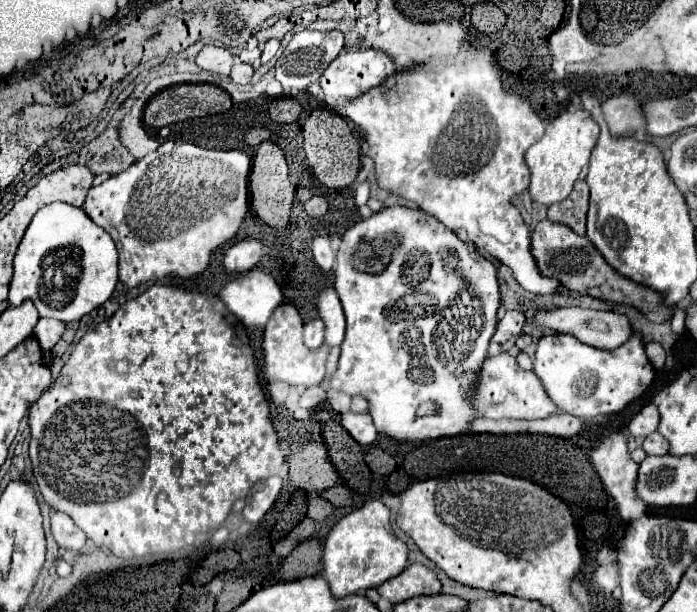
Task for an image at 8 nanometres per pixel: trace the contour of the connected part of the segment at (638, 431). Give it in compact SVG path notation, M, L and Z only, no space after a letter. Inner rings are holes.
M647 404L629 424L629 432L637 438L637 436L649 436L657 430L659 424L659 412L657 408L653 408L653 404Z

